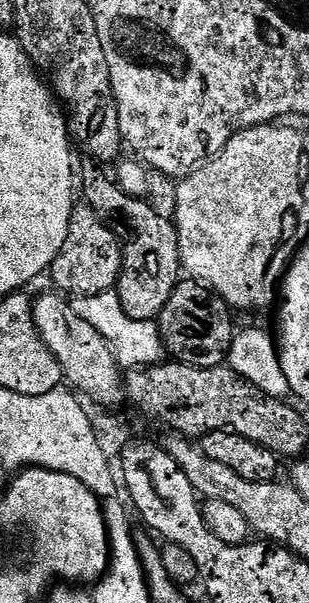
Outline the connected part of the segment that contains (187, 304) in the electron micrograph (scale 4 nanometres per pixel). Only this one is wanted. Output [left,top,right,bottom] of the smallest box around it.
[157,280,237,368]

